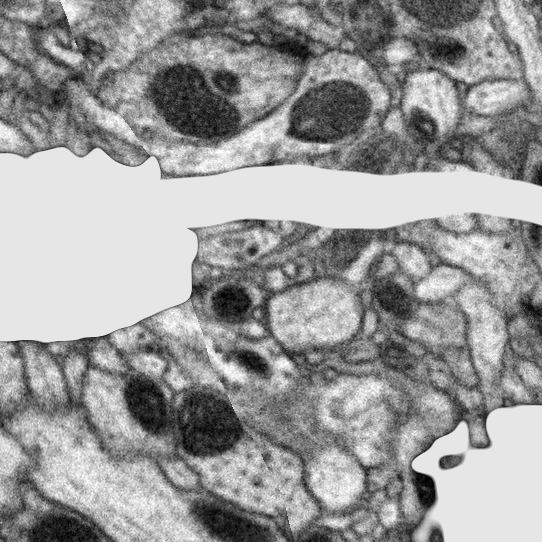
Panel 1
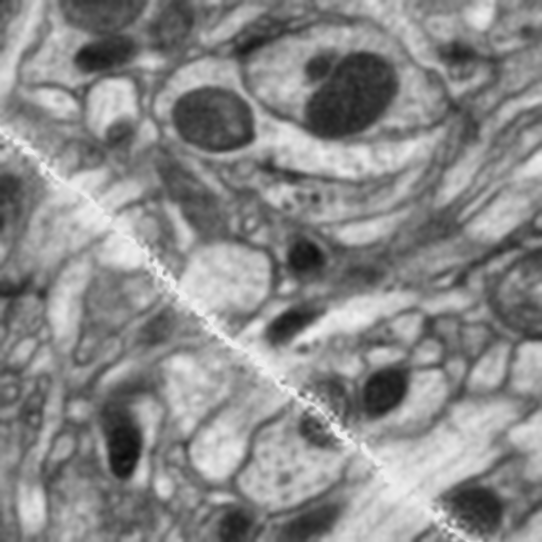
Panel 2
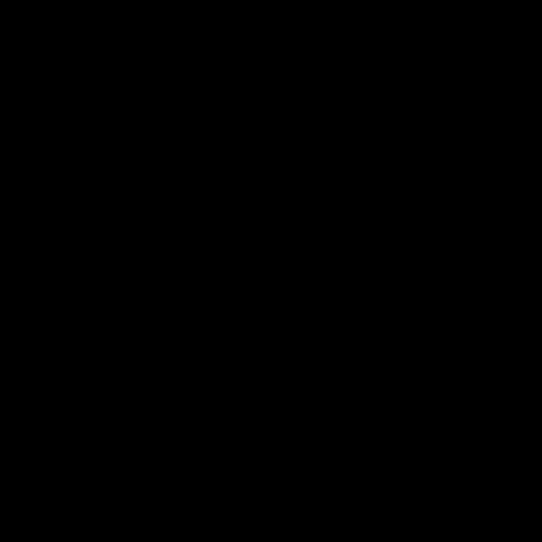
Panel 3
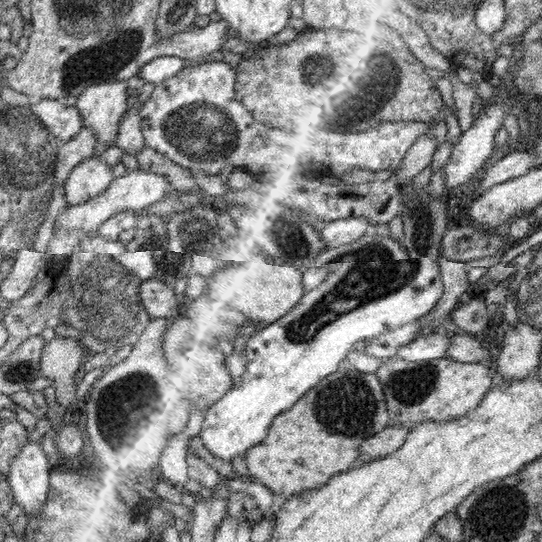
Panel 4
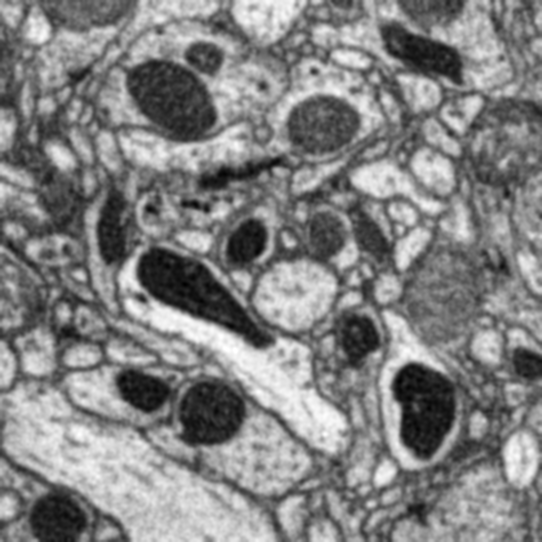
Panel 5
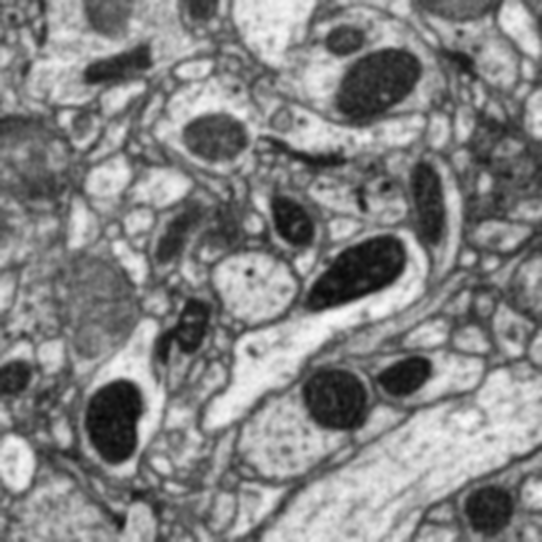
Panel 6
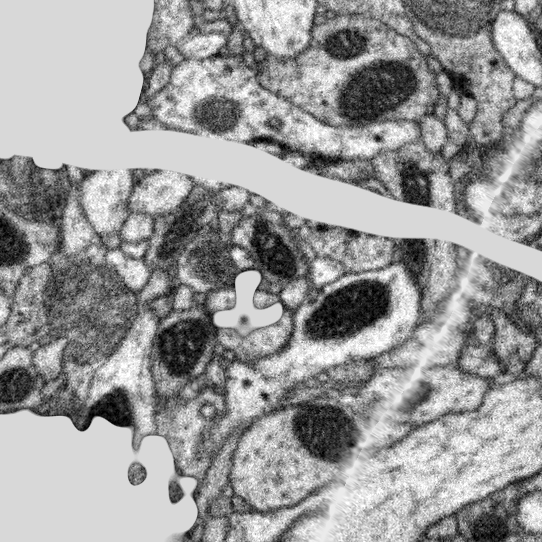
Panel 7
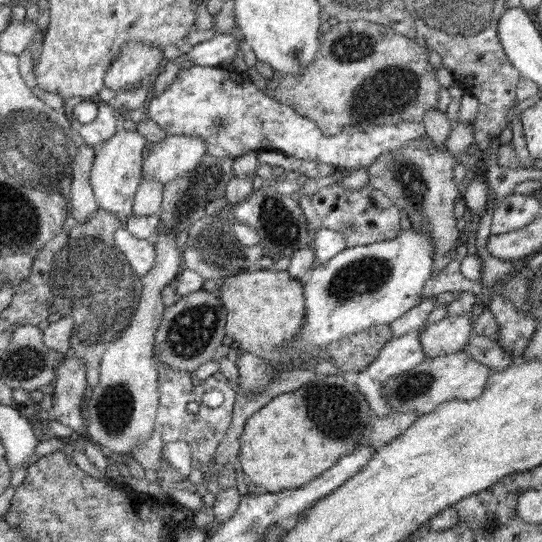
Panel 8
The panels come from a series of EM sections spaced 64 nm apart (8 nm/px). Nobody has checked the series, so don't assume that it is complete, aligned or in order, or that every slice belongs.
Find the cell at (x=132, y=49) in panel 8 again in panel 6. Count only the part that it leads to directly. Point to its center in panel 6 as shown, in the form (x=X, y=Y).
(x=119, y=99)

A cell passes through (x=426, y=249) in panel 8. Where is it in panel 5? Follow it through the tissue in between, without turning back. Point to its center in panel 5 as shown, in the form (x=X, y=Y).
(x=162, y=287)

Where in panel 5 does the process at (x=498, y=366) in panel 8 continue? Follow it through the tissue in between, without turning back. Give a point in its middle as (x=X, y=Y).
(x=80, y=354)

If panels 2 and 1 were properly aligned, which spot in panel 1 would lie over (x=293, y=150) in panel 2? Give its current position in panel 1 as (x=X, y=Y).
(x=248, y=148)

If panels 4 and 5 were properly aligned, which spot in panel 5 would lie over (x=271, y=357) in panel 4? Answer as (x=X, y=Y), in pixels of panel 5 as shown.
(x=288, y=364)

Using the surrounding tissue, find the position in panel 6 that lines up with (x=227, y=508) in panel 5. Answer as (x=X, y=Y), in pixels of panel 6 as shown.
(x=317, y=495)

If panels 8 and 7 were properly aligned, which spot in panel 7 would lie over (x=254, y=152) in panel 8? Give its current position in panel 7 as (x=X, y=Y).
(x=253, y=140)

